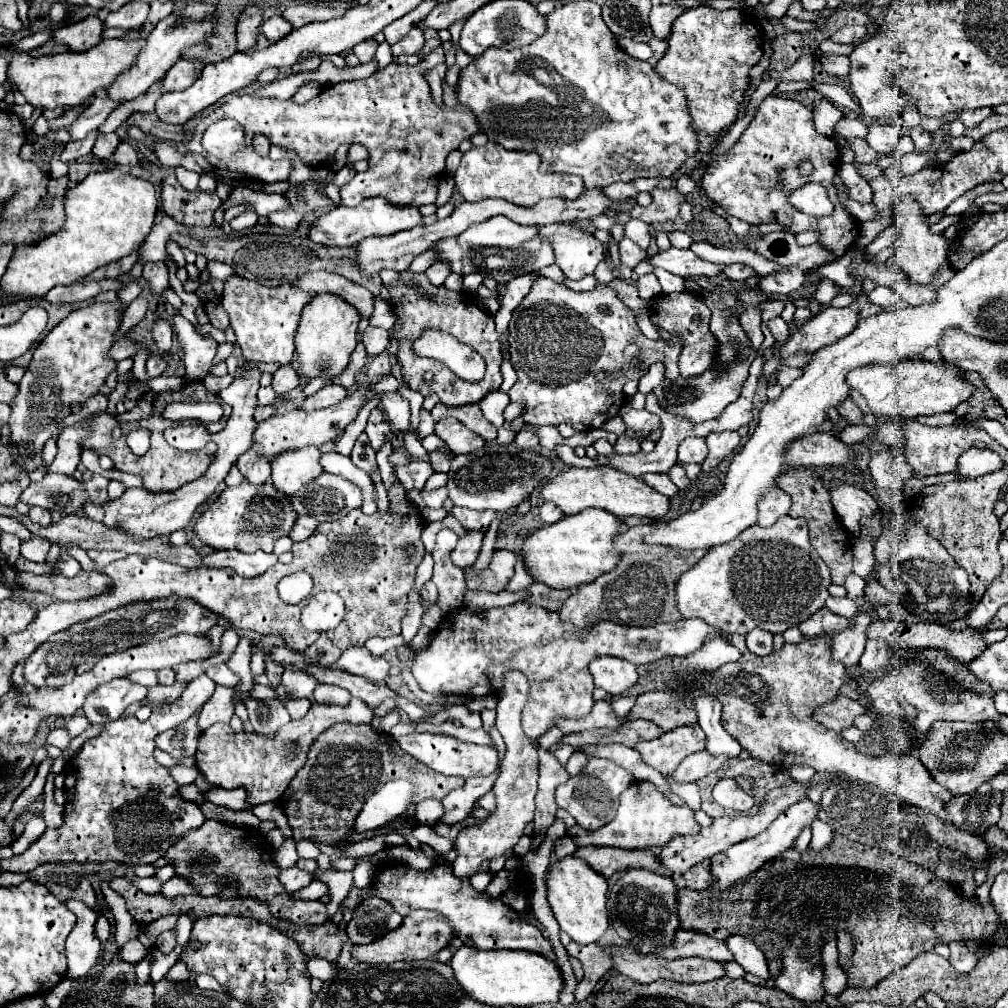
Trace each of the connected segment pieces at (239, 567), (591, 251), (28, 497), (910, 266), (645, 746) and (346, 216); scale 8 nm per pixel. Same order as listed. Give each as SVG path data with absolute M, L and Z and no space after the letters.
M216 550L216 552L206 554L206 560L202 562L202 566L206 566L206 568L232 568L240 576L254 578L258 574L264 574L276 562L278 562L278 556L274 552L266 554L266 552L258 550L252 554L244 554L238 550Z
M556 222L538 226L538 232L540 238L552 242L556 264L572 280L580 280L582 276L592 274L596 264L604 258L604 246L600 250L600 240L574 224Z
M46 474L40 482L28 486L20 500L28 506L46 508L54 516L68 516L80 512L86 502L96 506L108 504L106 486L108 480L100 474L94 474L88 482L64 474Z
M910 198L910 200L898 200L892 206L893 214L896 217L894 224L900 228L898 238L893 244L895 261L908 272L910 280L920 282L920 284L930 284L938 266L946 262L946 254L950 248L950 240L944 236L934 236L928 226L928 218L922 214L920 204Z
M682 726L666 732L664 736L648 742L638 742L634 746L642 760L662 774L674 772L684 756L698 752L706 746L706 734L698 726Z
M366 198L358 206L338 206L326 214L320 216L314 228L310 228L308 236L312 242L324 244L324 246L354 246L358 240L364 240L366 236L390 236L394 232L402 232L406 228L422 226L422 214L416 206L394 206L386 198Z

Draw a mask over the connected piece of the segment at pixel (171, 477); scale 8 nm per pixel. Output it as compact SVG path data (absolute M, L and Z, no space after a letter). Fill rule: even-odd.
M102 414L102 416L96 416L92 418L92 434L90 438L84 440L84 448L94 448L100 456L108 456L114 466L122 472L128 472L128 474L138 474L142 476L144 480L144 488L148 492L160 492L160 490L176 490L192 480L196 480L198 476L202 476L202 472L206 472L206 468L210 466L210 460L214 460L214 442L206 444L202 450L198 452L180 452L172 446L168 446L168 442L164 440L164 428L170 428L170 426L176 426L176 422L168 422L164 418L160 418L158 414L154 414L152 418L148 420L140 420L140 422L126 422L126 424L118 424L114 420L114 416L110 414ZM114 426L120 426L122 428L122 438L112 438L112 428ZM132 428L150 428L152 432L152 446L150 450L144 454L144 456L134 456L126 444L126 434L132 432Z

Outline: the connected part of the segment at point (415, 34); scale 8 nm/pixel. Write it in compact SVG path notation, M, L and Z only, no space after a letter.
M412 28L400 42L396 42L392 46L392 54L394 56L400 56L400 54L416 54L424 44L424 36L422 36L422 30L420 28Z

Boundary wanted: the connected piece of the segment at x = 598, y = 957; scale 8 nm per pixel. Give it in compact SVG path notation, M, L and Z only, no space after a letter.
M572 942L568 946L568 954L578 958L584 966L585 977L579 982L576 992L574 992L576 1002L580 1002L580 1000L586 1000L592 996L598 980L612 968L612 958L610 958L608 948L602 948L600 944L582 946L582 944Z

